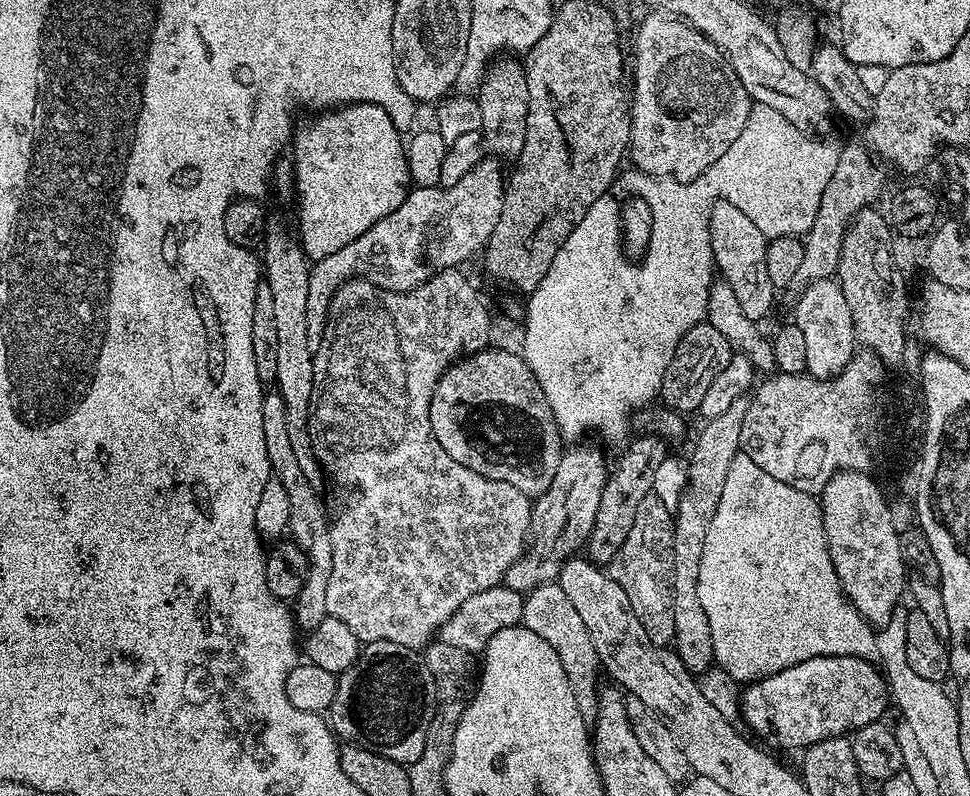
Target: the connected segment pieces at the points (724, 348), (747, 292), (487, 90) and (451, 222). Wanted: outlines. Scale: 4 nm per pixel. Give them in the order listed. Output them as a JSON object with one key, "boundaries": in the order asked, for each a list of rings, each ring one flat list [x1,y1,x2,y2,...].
{"boundaries":[[[707,322,695,324,686,330,682,342,678,342,678,350,674,350,674,358,670,358,670,366,666,366,666,374,658,391,659,399,664,399,663,407,677,414,695,413,710,382,725,369,733,355,730,342,726,342,725,336]],[[716,200,710,210,708,233,712,239,712,259,714,268,722,279,734,290,746,318,760,322,772,308,774,289,770,282,770,273,766,270,766,250,768,240,758,230,755,220,746,218,743,208,734,206,734,202]],[[496,58,489,63,480,82,478,99,482,106,482,144,493,157,519,157,526,138,526,114,530,102,530,90,526,90,526,74,523,63,516,58]],[[496,158,481,159,481,161,470,170,469,174,466,174,465,177,460,178,458,182,454,184,454,186,450,186,448,188,440,184,434,187,413,187,409,191,407,198,403,200,400,206,398,206,397,210,394,210,393,213,386,215,385,218,382,218,382,220,376,222,374,226,366,230,361,237,356,238,354,242,350,242,349,245,342,247,342,249,338,250,337,253,330,254,330,256,327,258,322,258,315,261,309,267,309,296,306,301,306,330,309,333,308,345,310,351,315,354,315,352,318,350,318,346,321,345,321,338,324,335,325,322,328,317,328,310,331,304,332,296,346,281,353,280,355,278,365,278,371,281,373,284,378,285,380,288,391,290,391,292,408,292,410,289,414,289,422,282,428,280,435,271,444,271,447,268,459,267,460,263,466,261,475,253,477,255,483,249,484,245,487,244,490,234,494,232,495,226,498,226,499,215,502,214,502,205,505,201,504,189,506,187,506,174,505,172,502,172,500,164,501,161]]]}

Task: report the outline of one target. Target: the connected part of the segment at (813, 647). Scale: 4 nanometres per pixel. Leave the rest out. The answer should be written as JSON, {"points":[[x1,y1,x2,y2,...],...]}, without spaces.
{"points":[[737,454,734,462,730,462,730,470,726,474,726,483,722,486,722,496,718,498,718,506,714,510,714,516,710,518,710,526,706,530,706,540,702,542,702,562,698,562,698,574,696,575,698,602,710,622,712,654,715,663,717,665,720,663,721,668,716,668,717,666,709,667,699,677,698,683,703,697,708,702,713,703,715,709,731,722,737,719,740,712,742,692,739,687,736,689,735,682,728,676,733,676,736,680,744,680,743,682,751,682,761,680,762,677,770,674,778,674,778,670,786,670,798,662,806,662,806,658,818,658,819,656,833,654,854,654,863,660,872,660,874,656,873,625,869,624,868,619,862,614,858,614,858,610,848,601,848,595,842,590,842,586,838,582,834,562,830,562,830,550,824,533,824,518,818,514,817,501,810,498,809,493,803,490,797,488,797,492,795,492,796,488,792,484,779,484,778,477,772,477,762,465,755,464,750,457,744,455]]}

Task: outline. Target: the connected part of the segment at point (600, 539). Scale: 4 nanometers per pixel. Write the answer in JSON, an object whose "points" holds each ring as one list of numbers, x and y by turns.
{"points":[[633,435,623,445,624,453,621,454,616,468,614,464,608,473,608,481,598,498,598,514,594,518,594,530,586,545,587,559,597,566,611,564,614,554,618,554,622,542,626,542,626,534,630,534,630,526,634,526,634,514,638,514,638,502,642,502,642,498,650,495,658,466,662,466,662,462,669,459,670,452,664,445,667,443,659,435,651,435,636,437]]}

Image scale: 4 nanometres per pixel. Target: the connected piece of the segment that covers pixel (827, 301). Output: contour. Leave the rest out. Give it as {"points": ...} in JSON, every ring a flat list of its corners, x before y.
{"points":[[835,279,819,280,800,293,794,311,794,322,806,341,807,375,815,376,817,380,836,377,854,359,855,352,852,351,858,348,850,306,846,306,846,294,842,294]]}

